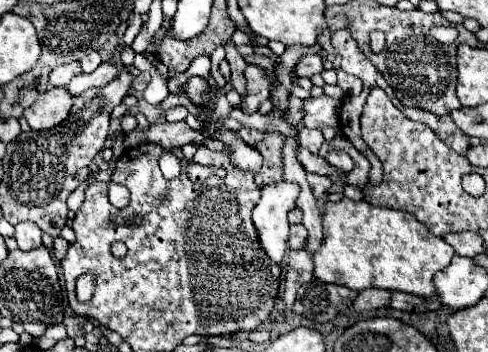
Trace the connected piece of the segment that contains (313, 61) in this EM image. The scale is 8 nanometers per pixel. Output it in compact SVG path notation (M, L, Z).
M316 54L312 56L304 56L300 58L300 64L296 64L296 74L298 76L314 76L314 74L320 74L324 68L322 68L322 58Z

